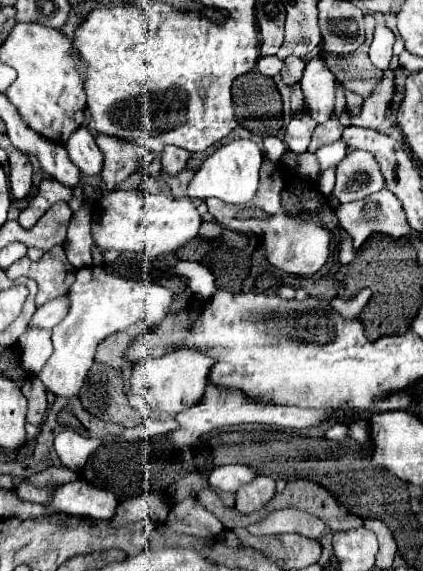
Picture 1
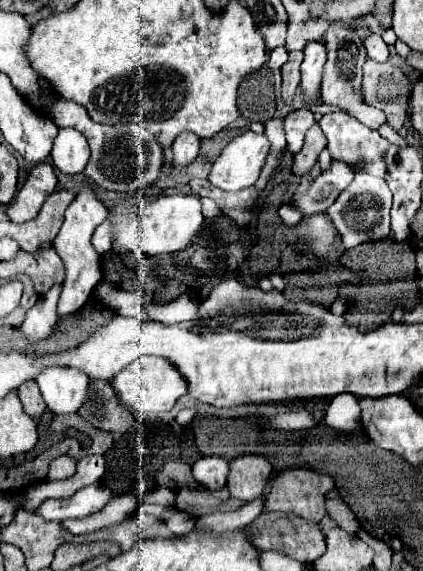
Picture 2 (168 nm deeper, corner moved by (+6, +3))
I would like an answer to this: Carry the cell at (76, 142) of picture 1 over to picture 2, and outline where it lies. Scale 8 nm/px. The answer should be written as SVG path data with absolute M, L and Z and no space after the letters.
M59 128L51 150L53 164L65 174L81 174L89 162L89 144L73 128Z

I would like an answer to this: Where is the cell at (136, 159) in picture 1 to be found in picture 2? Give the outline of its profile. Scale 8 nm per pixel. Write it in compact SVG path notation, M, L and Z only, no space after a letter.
M57 96L53 102L51 118L57 126L77 128L87 138L93 159L89 160L85 168L89 170L85 172L85 176L93 184L113 192L137 192L151 186L157 180L159 168L163 162L163 150L147 128L139 124L115 124L115 126L95 124L83 106L69 102L61 96Z

